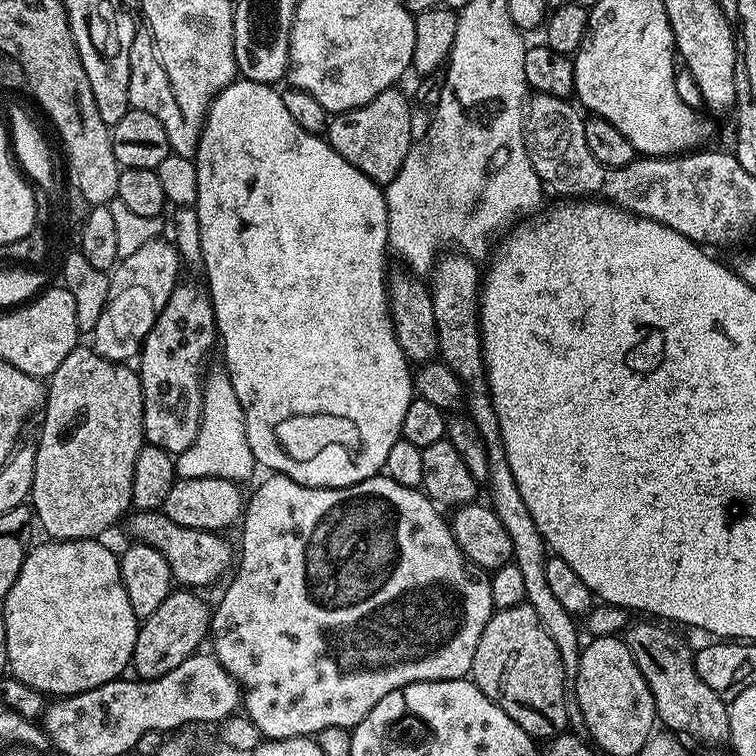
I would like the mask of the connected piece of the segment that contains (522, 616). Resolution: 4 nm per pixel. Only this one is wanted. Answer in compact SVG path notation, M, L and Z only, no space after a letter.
M527 602L519 604L516 608L507 608L493 611L491 618L486 622L486 630L482 630L482 638L478 642L476 647L476 653L472 659L472 670L471 675L479 678L486 685L488 697L491 700L498 701L500 708L506 710L506 714L510 714L510 718L514 718L514 722L518 722L518 726L522 726L522 730L526 730L529 736L533 738L541 738L540 736L547 736L547 738L553 738L559 736L569 727L567 708L570 703L570 692L564 689L566 684L566 677L564 674L563 660L560 657L558 646L554 644L554 639L550 638L550 634L543 628L542 622L538 618L538 614L535 613L534 609Z

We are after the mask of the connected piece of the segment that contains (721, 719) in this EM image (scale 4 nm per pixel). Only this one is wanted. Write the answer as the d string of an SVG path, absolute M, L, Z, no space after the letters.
M679 647L660 658L664 664L656 664L656 680L658 674L662 674L662 688L650 688L659 723L676 734L689 732L694 739L701 740L704 744L727 745L730 740L730 718L725 700L714 694L712 687L704 681L699 671L696 673L695 666L683 656Z

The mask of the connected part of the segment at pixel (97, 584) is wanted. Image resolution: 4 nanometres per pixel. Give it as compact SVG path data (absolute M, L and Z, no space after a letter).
M96 538L61 540L59 542L48 542L52 544L40 544L33 552L31 549L24 557L14 586L10 586L10 592L6 594L6 598L2 601L2 608L4 608L2 623L6 630L6 654L8 655L7 671L17 680L20 680L24 686L30 687L38 693L47 694L52 698L77 696L79 692L89 692L106 682L121 679L132 663L132 651L138 631L138 617L134 614L124 589L124 579L120 576L120 561L117 553L112 553L106 545L99 544L100 542Z

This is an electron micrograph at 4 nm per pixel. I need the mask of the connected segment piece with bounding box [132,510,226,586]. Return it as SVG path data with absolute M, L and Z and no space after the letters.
M160 510L137 511L135 515L132 520L132 532L137 536L135 539L162 556L177 585L196 586L192 584L208 583L216 568L226 558L226 550L218 540L220 538L211 532L178 526L178 522L174 522Z

